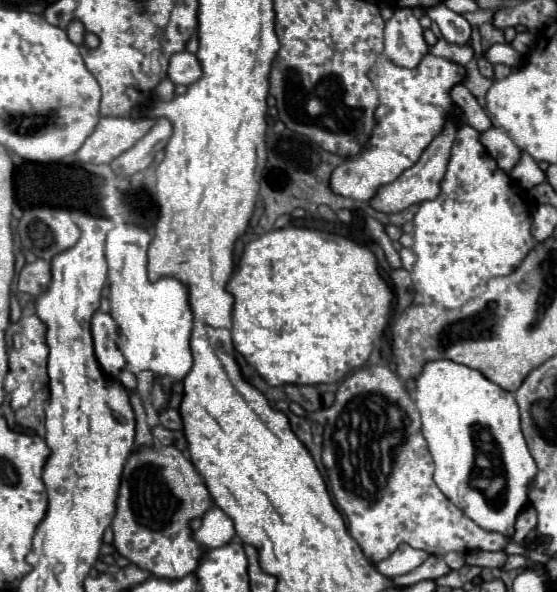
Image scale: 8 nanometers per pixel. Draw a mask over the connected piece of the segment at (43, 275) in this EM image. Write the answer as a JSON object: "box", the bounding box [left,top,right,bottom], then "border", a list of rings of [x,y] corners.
{"box":[17,258,49,296],"border":[[[37,258],[35,262],[25,264],[23,270],[19,272],[17,290],[37,296],[41,290],[45,290],[47,284],[49,284],[49,262]]]}

